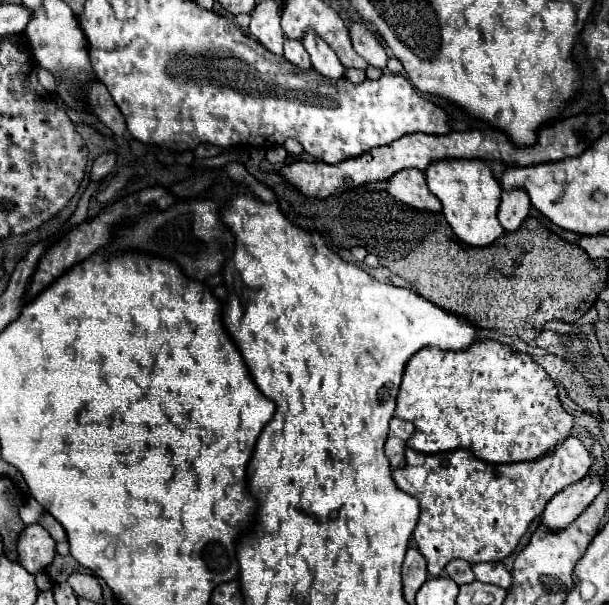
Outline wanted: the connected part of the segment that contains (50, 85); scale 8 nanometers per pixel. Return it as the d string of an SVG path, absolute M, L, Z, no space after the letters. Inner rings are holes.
M38 67L38 81L40 81L40 85L48 91L48 93L54 93L56 91L56 79L52 77L52 73L48 73L48 69L42 69L42 67Z

